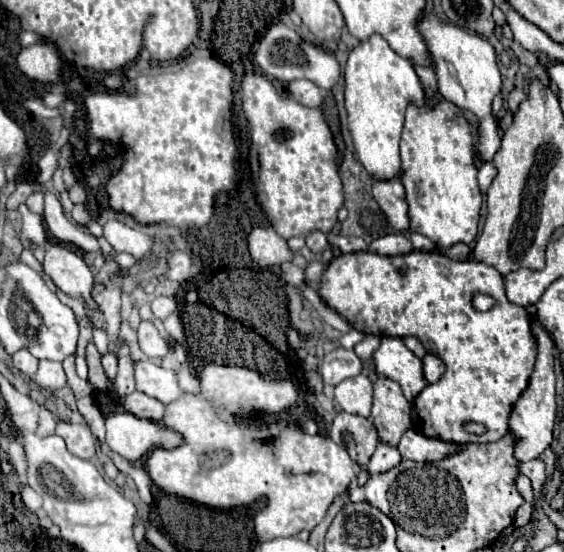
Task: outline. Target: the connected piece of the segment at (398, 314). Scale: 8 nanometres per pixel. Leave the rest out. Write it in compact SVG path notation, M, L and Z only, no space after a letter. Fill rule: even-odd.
M418 250L404 256L380 256L376 252L354 252L334 256L320 278L318 296L342 318L346 318L352 328L374 334L374 336L416 336L422 340L430 354L436 354L446 364L446 374L436 382L428 384L414 400L412 422L414 430L428 438L438 438L446 442L490 442L500 440L508 430L508 414L520 392L528 386L528 378L536 362L536 340L528 314L522 306L510 304L504 294L504 278L488 264L476 260L454 262L444 254L418 254ZM406 266L408 272L400 274L398 268ZM484 292L496 300L496 306L488 312L476 312L472 308L472 294ZM464 420L482 422L486 434L474 436L462 428Z

